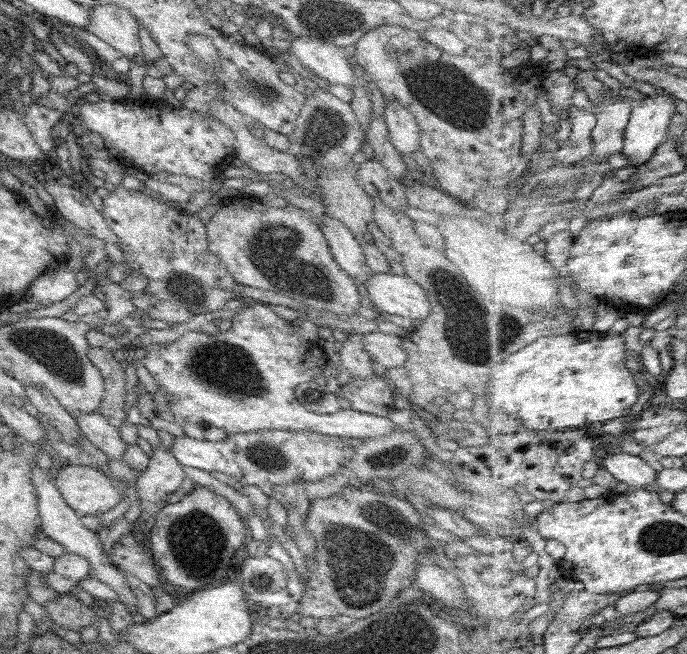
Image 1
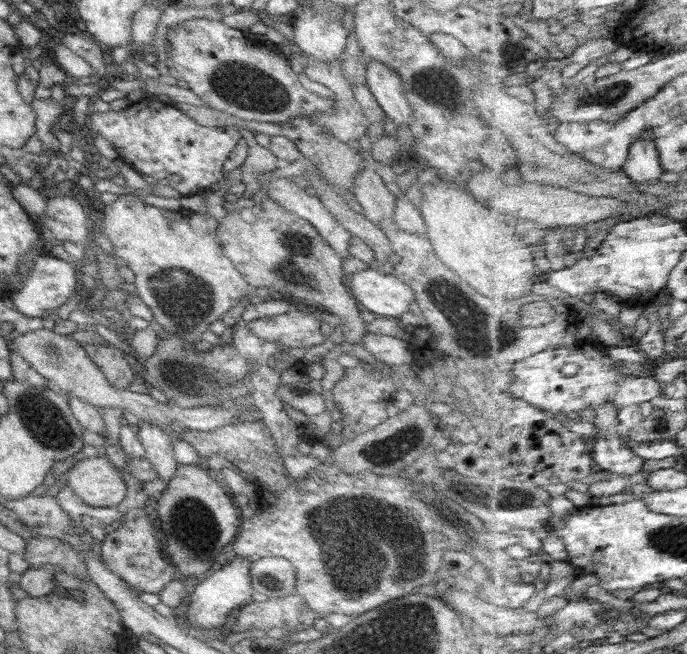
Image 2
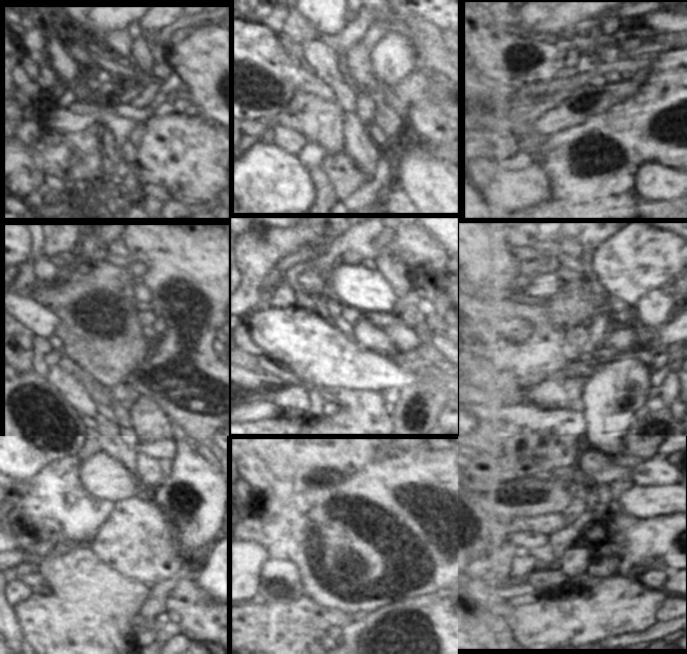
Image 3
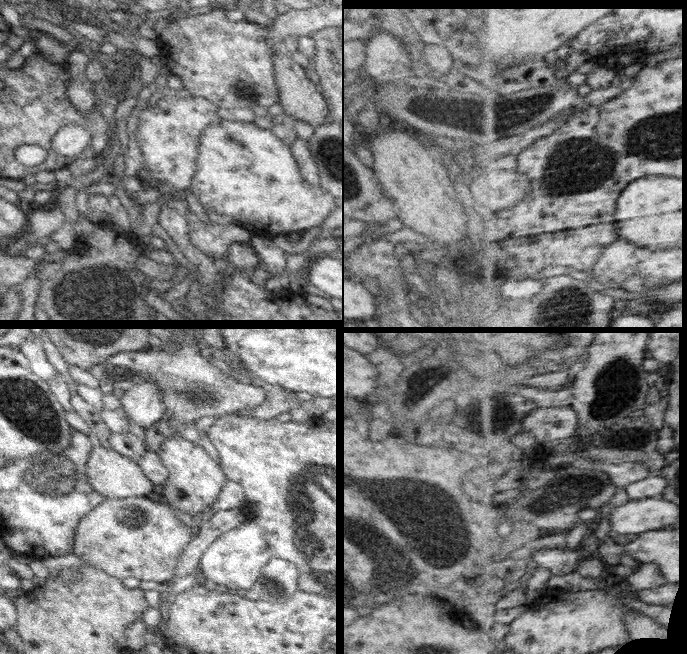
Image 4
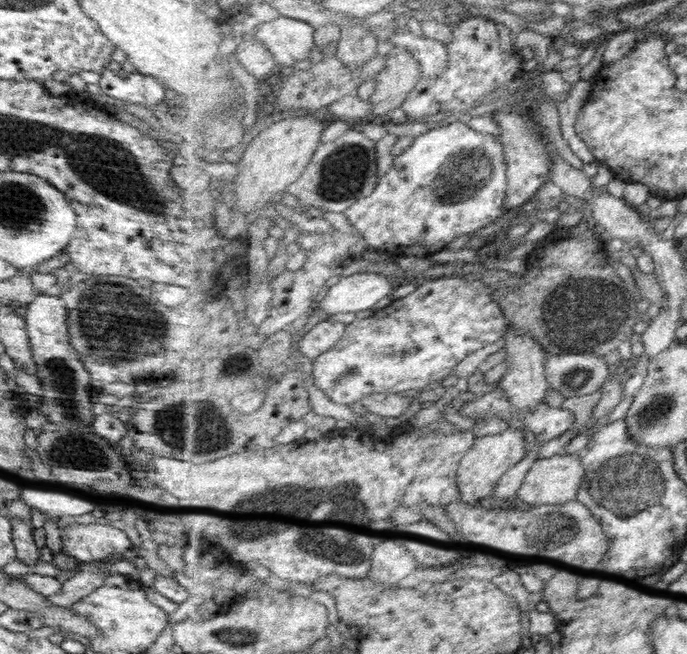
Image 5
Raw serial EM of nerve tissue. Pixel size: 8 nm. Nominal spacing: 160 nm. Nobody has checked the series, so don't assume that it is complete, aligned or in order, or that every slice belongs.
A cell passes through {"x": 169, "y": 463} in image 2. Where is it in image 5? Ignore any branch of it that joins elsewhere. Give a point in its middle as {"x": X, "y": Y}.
{"x": 525, "y": 384}

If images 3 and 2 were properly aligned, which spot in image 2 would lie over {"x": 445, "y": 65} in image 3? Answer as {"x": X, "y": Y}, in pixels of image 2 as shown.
{"x": 441, "y": 71}

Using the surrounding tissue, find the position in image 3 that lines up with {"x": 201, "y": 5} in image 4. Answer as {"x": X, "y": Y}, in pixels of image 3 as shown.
{"x": 207, "y": 20}

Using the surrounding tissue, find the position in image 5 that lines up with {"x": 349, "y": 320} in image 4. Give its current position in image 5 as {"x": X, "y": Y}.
{"x": 330, "y": 318}

